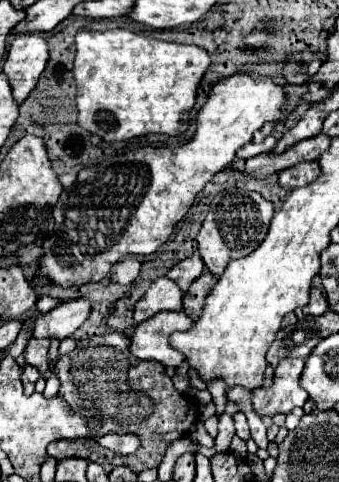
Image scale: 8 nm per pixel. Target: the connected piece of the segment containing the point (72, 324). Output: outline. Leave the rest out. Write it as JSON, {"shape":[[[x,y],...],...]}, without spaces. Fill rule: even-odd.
{"shape":[[[87,298],[63,302],[57,308],[53,308],[51,312],[35,316],[33,338],[65,340],[75,330],[81,328],[81,324],[89,318],[89,314],[91,314],[91,300],[87,300]]]}

